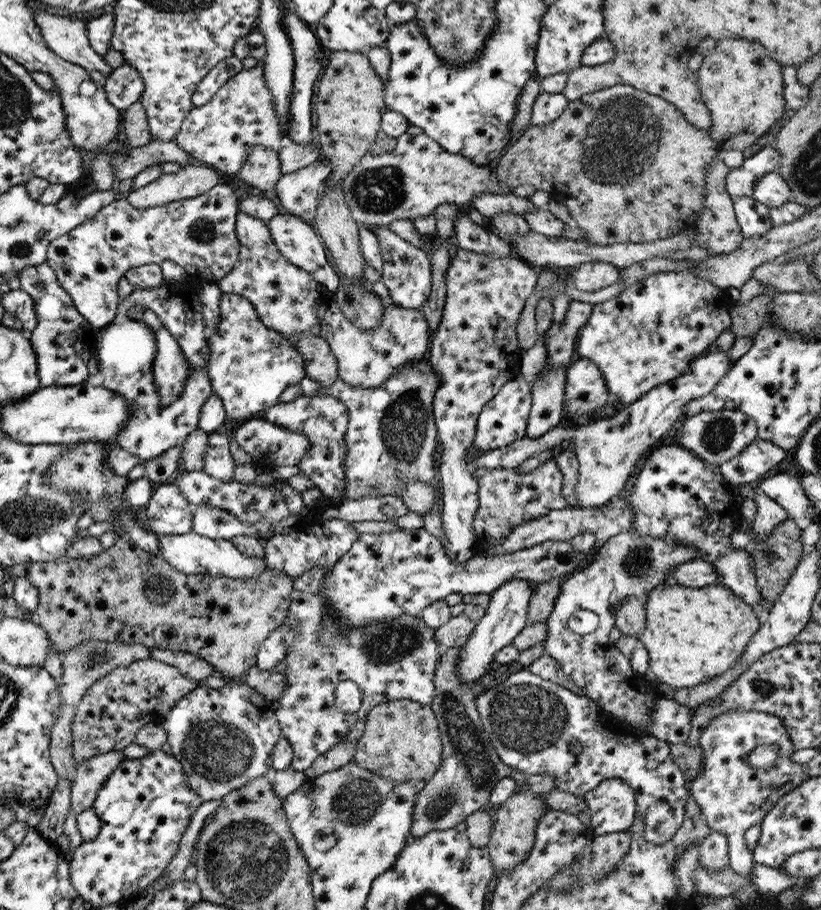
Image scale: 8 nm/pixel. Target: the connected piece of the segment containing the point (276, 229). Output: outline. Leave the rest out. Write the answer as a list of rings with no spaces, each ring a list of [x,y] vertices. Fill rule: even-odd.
[[[279,212],[274,218],[267,221],[267,225],[274,244],[292,264],[311,274],[328,291],[331,291],[333,294],[337,291],[342,284],[342,278],[340,278],[340,274],[336,272],[336,268],[332,265],[330,256],[325,250],[323,238],[317,233],[314,226],[300,217],[282,212]]]

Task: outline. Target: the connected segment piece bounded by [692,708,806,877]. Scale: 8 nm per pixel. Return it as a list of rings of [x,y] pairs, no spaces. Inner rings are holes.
[[[741,708],[730,709],[716,715],[710,724],[705,727],[699,738],[699,747],[703,750],[704,770],[694,779],[692,793],[702,812],[701,816],[711,830],[717,830],[727,838],[729,846],[729,867],[743,877],[750,877],[749,872],[755,862],[752,850],[746,846],[744,833],[753,824],[758,824],[766,813],[778,802],[778,799],[805,781],[803,764],[792,761],[794,752],[793,742],[776,715],[761,713],[760,711],[747,711]],[[761,744],[777,744],[780,747],[780,756],[770,769],[754,769],[747,762],[748,753]]]

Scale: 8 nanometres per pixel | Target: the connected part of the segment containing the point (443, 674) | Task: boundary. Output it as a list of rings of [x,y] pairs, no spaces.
[[[449,648],[442,653],[435,668],[435,693],[430,705],[438,723],[443,751],[438,771],[415,796],[410,833],[415,837],[424,836],[431,830],[455,827],[473,812],[487,808],[492,787],[514,771],[514,768],[504,765],[492,746],[476,708],[476,696],[457,673],[461,649]]]

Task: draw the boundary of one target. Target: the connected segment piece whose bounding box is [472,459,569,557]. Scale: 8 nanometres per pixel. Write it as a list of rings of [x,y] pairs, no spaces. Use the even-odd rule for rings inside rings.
[[[554,459],[547,460],[539,467],[528,473],[516,473],[515,468],[479,468],[473,472],[478,482],[478,509],[474,516],[472,528],[476,532],[476,542],[474,543],[474,557],[484,557],[484,552],[492,544],[500,544],[501,540],[512,536],[510,532],[518,526],[524,526],[526,522],[545,517],[552,510],[564,510],[569,508],[566,499],[564,499],[564,480],[560,468]]]

